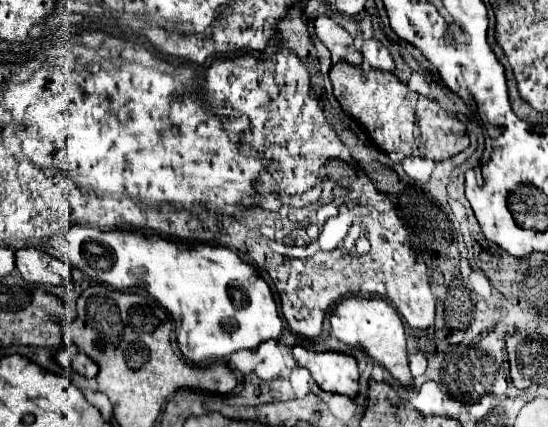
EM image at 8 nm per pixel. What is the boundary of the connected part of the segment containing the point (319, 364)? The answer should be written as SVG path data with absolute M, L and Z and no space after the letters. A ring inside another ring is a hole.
M294 347L292 355L298 365L306 367L320 389L348 397L358 395L358 365L356 359L344 353L312 353Z

